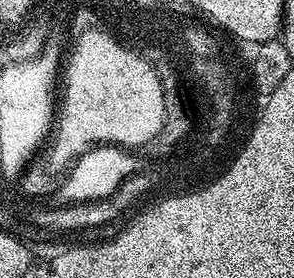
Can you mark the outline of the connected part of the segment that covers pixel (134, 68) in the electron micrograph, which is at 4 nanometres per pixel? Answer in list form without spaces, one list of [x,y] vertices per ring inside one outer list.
[[[85,36],[73,67],[64,69],[63,86],[69,90],[69,100],[66,116],[55,124],[61,141],[55,143],[54,167],[64,164],[89,140],[99,139],[114,146],[141,146],[161,122],[161,93],[153,72],[105,36]]]

